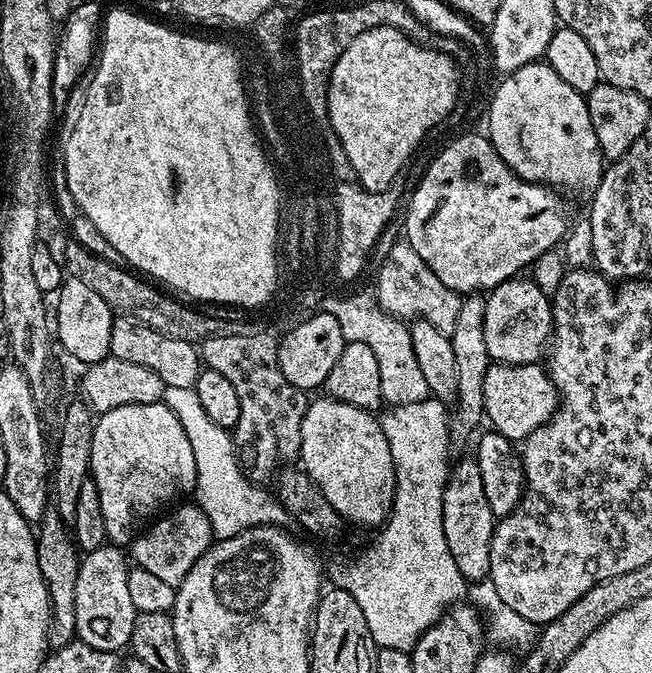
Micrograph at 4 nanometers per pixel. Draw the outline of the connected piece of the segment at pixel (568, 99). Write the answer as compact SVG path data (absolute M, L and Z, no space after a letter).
M546 62L527 64L507 73L496 88L488 104L488 129L486 135L496 148L496 153L523 180L532 184L543 184L553 190L591 193L600 184L606 161L590 123L590 110L585 93L574 90L574 86L562 82L558 74Z

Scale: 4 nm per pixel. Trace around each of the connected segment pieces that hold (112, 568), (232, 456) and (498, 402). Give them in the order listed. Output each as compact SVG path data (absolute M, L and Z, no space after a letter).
M105 542L98 550L83 553L78 586L74 586L74 622L78 639L86 642L86 646L94 646L94 650L119 653L120 648L127 649L131 645L138 613L134 602L130 602L126 582L129 567L125 549L111 542Z
M165 388L162 403L174 410L178 422L182 422L182 430L186 430L186 438L190 438L190 450L194 450L196 467L194 500L200 505L206 518L210 518L212 535L216 540L229 540L251 528L284 528L289 523L289 514L280 505L279 499L269 489L268 493L266 489L251 484L244 477L246 472L236 454L233 433L216 425L208 417L195 388Z
M492 363L486 370L486 382L482 382L482 402L487 423L501 432L507 440L523 442L538 426L542 426L556 413L560 394L547 371L539 363Z

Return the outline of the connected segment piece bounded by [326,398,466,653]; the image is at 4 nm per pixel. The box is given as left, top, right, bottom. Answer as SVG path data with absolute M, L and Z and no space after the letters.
M427 398L405 405L389 404L378 419L394 458L396 493L392 510L379 529L380 537L360 560L353 564L336 560L329 568L327 565L326 572L332 575L335 587L345 588L358 602L377 648L411 653L418 638L466 596L464 575L450 555L446 530L442 530L444 487L450 471L448 448L453 447L448 429L450 408L441 400Z

